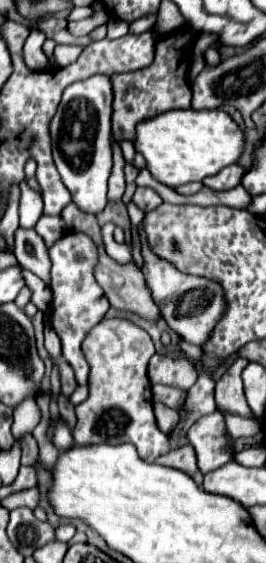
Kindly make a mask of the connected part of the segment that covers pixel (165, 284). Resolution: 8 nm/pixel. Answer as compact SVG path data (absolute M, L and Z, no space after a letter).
M140 225L140 235L142 235L142 243L144 243L142 255L146 261L142 267L142 273L146 279L146 285L152 291L154 301L160 307L162 319L168 323L168 327L174 333L182 335L188 343L194 343L194 345L204 343L208 339L212 327L218 323L218 319L224 311L224 305L226 305L222 299L222 287L218 287L218 283L210 283L208 279L198 279L194 275L182 275L180 271L176 271L176 267L172 263L166 263L164 259L156 259L156 255L146 245L142 225Z

